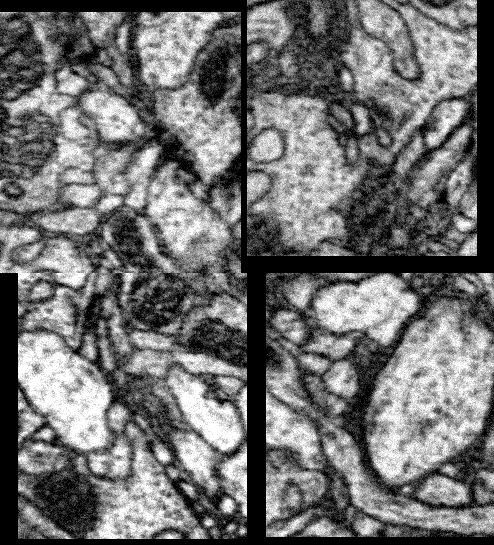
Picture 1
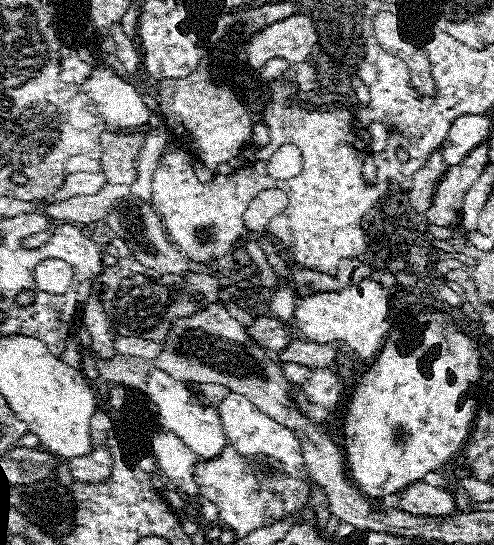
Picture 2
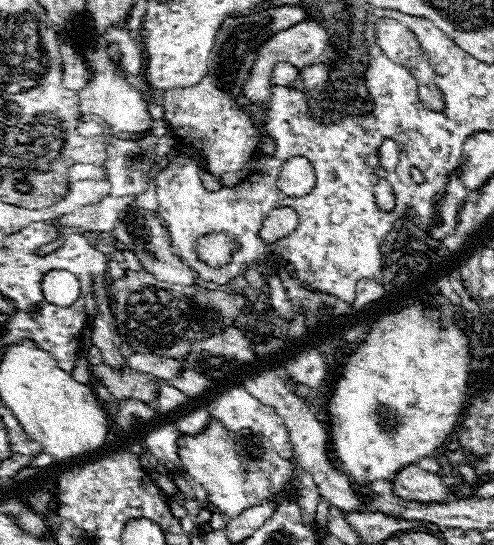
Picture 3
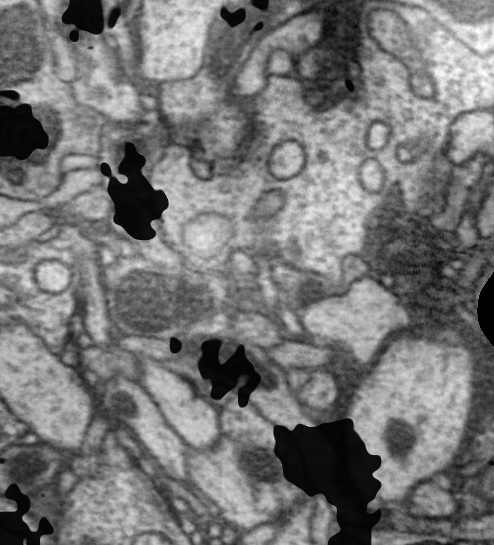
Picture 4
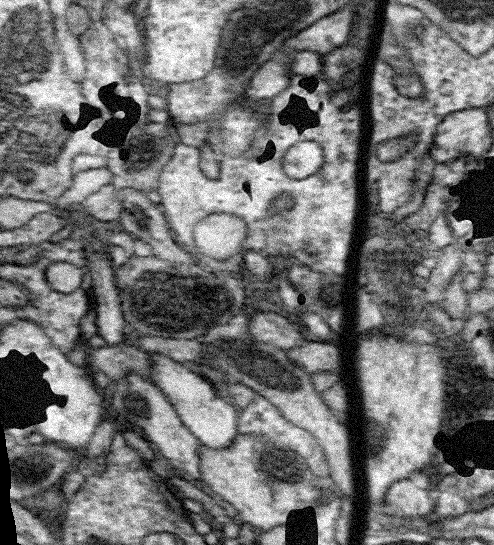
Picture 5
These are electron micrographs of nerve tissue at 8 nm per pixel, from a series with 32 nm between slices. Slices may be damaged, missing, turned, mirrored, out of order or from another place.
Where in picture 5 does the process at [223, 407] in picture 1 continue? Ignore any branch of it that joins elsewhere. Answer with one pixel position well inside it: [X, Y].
[214, 421]

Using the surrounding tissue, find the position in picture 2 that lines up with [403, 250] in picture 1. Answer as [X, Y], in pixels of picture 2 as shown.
[420, 267]

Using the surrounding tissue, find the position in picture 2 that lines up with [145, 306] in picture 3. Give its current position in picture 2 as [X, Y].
[135, 291]

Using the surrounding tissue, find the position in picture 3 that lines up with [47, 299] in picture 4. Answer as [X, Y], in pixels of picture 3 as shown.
[55, 312]

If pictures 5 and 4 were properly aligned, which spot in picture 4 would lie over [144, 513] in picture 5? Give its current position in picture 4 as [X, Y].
[134, 512]

